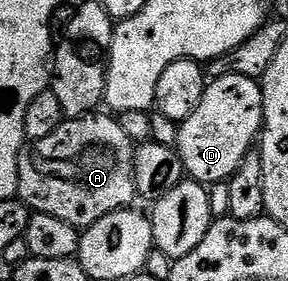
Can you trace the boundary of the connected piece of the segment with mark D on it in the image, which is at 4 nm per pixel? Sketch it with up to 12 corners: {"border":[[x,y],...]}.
{"border":[[214,76],[177,126],[186,174],[228,182],[258,144],[261,86]]}

